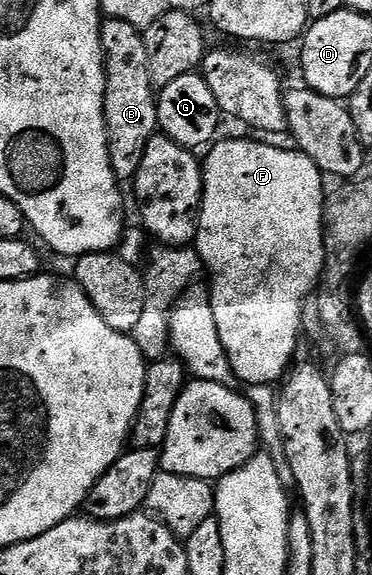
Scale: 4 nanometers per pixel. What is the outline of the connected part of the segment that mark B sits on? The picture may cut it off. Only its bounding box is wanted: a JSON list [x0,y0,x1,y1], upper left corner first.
[100,17,158,180]

